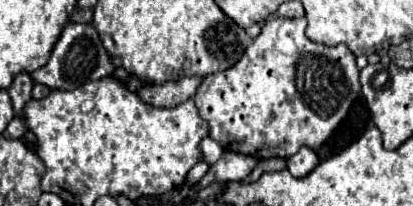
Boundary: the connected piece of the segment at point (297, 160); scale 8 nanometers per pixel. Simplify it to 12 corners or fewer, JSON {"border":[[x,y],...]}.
{"border":[[303,146],[287,158],[287,170],[307,176],[317,164],[317,154]]}

